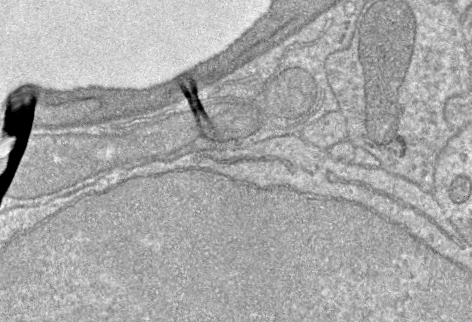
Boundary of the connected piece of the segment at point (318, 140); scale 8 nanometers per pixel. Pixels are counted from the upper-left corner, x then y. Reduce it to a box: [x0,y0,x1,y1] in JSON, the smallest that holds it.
[300,111,347,150]

